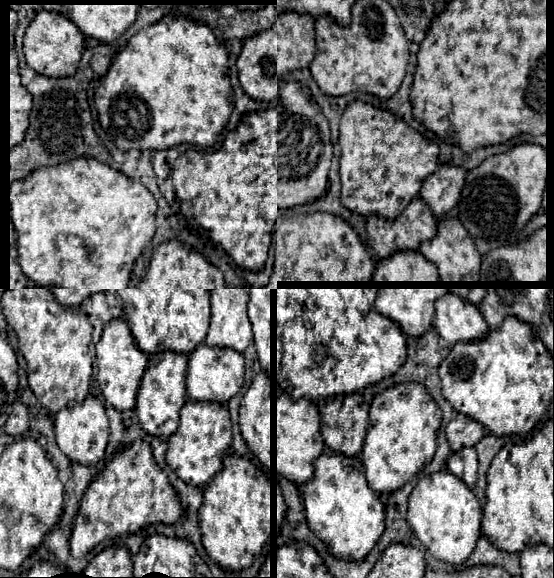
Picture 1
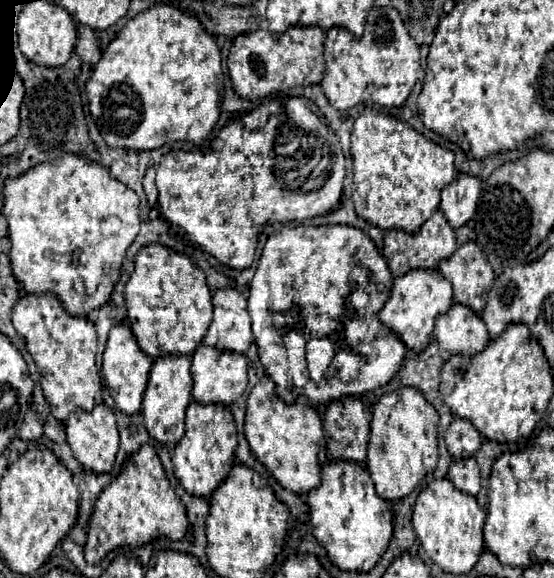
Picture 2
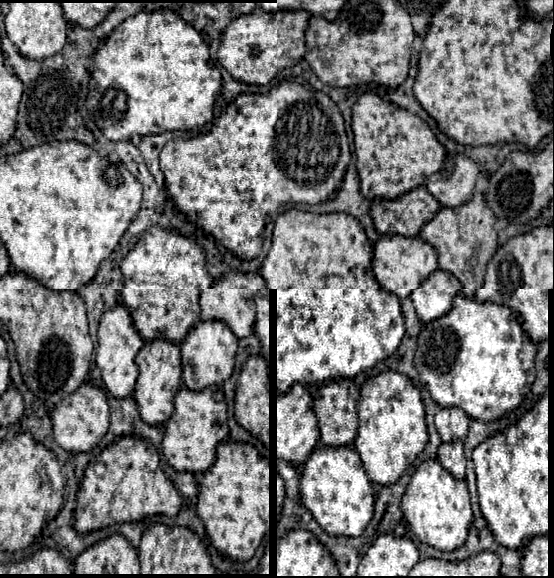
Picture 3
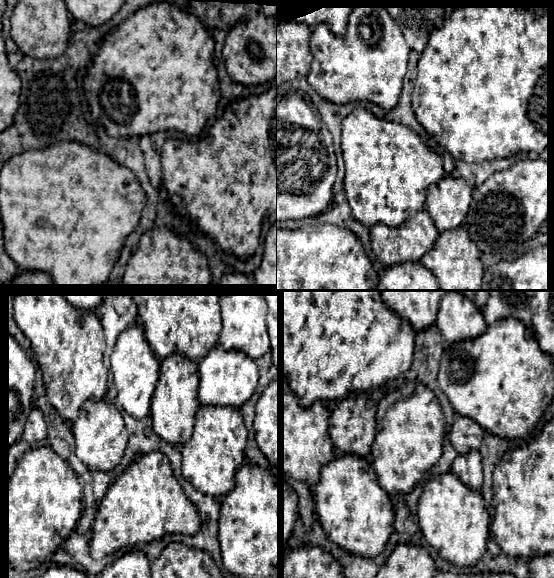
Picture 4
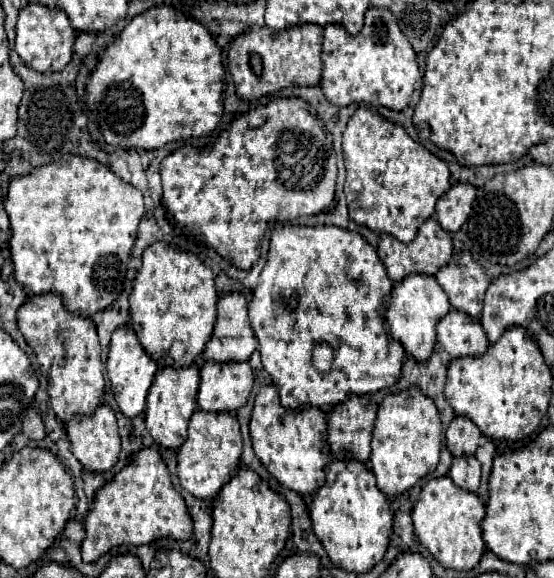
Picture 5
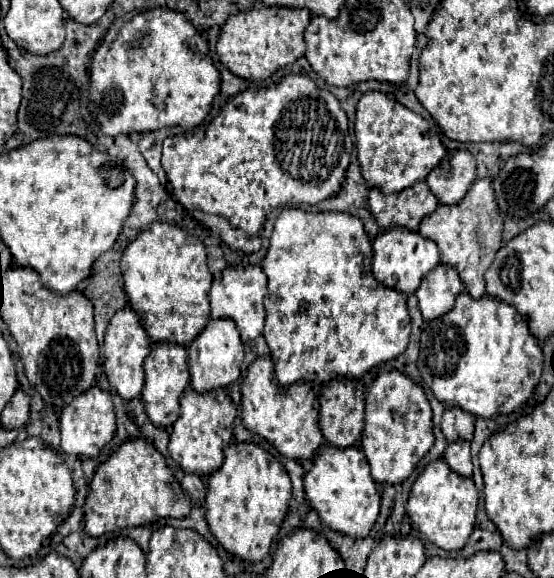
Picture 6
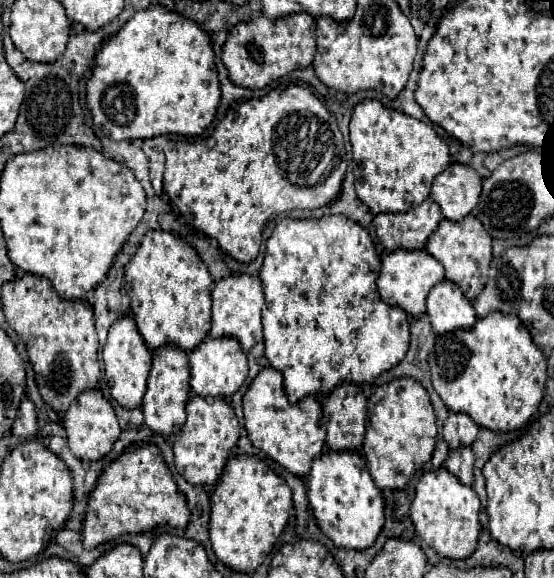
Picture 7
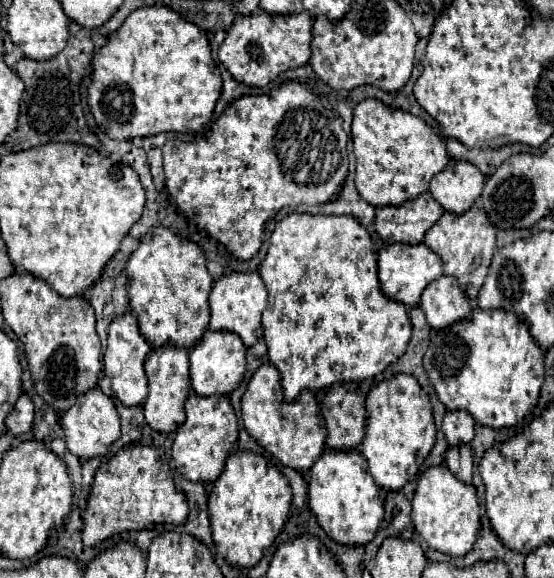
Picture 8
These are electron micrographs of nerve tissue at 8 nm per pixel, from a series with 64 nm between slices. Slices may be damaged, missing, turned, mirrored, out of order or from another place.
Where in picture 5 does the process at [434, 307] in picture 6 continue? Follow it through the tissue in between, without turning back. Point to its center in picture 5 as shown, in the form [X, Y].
[462, 336]

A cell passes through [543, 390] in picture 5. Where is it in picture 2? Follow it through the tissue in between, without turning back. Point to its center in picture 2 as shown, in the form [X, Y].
[505, 390]

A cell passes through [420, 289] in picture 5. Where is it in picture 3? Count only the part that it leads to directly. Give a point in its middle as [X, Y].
[400, 264]

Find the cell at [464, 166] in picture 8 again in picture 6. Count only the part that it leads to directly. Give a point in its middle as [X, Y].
[450, 181]

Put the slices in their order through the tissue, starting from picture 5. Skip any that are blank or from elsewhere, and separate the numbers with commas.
5, 2, 1, 4, 7, 8, 3, 6

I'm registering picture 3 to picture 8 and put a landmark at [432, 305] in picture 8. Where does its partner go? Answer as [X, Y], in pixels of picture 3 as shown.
[426, 303]

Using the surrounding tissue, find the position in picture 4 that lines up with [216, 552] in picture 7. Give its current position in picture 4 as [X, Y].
[224, 558]

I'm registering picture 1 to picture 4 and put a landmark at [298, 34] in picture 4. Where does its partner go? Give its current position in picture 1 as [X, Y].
[300, 22]

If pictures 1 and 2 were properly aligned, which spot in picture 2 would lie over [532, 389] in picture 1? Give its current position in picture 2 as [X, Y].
[526, 392]

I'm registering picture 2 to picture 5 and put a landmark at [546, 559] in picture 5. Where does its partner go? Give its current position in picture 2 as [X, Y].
[545, 564]

